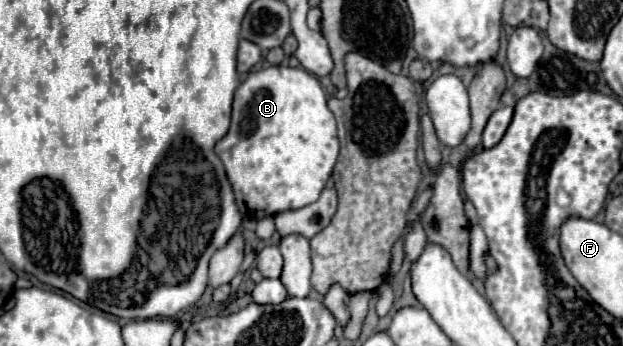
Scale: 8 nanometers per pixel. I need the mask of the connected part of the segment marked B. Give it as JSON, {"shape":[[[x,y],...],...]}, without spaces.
{"shape":[[[285,64],[251,72],[235,92],[231,128],[225,138],[215,144],[215,154],[221,158],[227,170],[227,178],[233,186],[243,218],[263,220],[267,216],[303,208],[315,202],[325,188],[339,154],[335,118],[327,108],[327,98],[319,78],[303,68],[291,68]]]}

